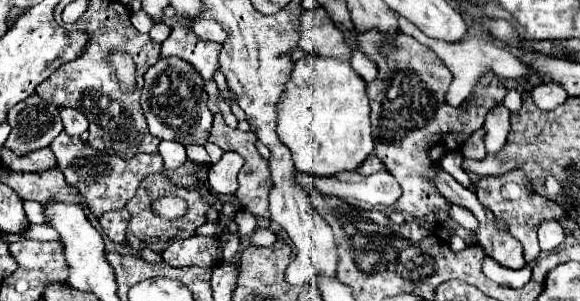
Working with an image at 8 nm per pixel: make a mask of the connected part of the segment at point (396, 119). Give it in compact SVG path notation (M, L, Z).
M378 31L356 35L356 41L360 51L372 57L380 67L378 79L368 85L372 131L376 143L372 157L378 157L386 171L392 171L398 183L404 185L404 195L394 203L394 211L406 213L406 217L418 219L422 223L446 227L450 219L450 205L432 183L434 171L442 171L440 159L446 153L456 151L460 141L466 141L476 129L484 125L484 117L502 103L506 89L502 81L492 71L488 71L482 79L476 81L472 89L474 97L468 99L468 107L452 107L446 101L452 73L432 49L420 45L414 37L398 33L394 39L398 51L382 57L380 47L384 37Z

